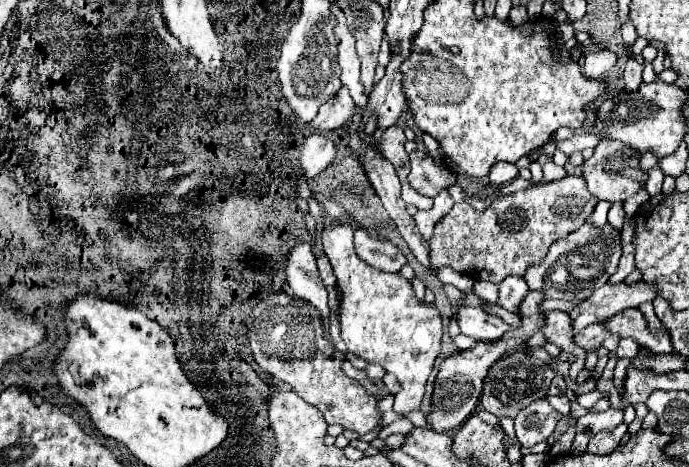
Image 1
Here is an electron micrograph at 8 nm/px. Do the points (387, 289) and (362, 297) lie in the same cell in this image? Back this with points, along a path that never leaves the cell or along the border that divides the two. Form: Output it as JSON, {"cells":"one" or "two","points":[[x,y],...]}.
{"cells":"one","points":[[372,289]]}

